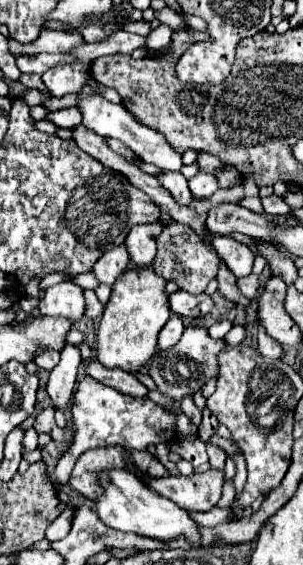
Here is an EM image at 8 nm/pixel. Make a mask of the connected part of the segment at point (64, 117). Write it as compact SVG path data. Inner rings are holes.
M63 108L57 112L49 112L45 120L53 122L59 128L71 128L81 122L81 116L79 116L79 110L75 110L75 108Z

